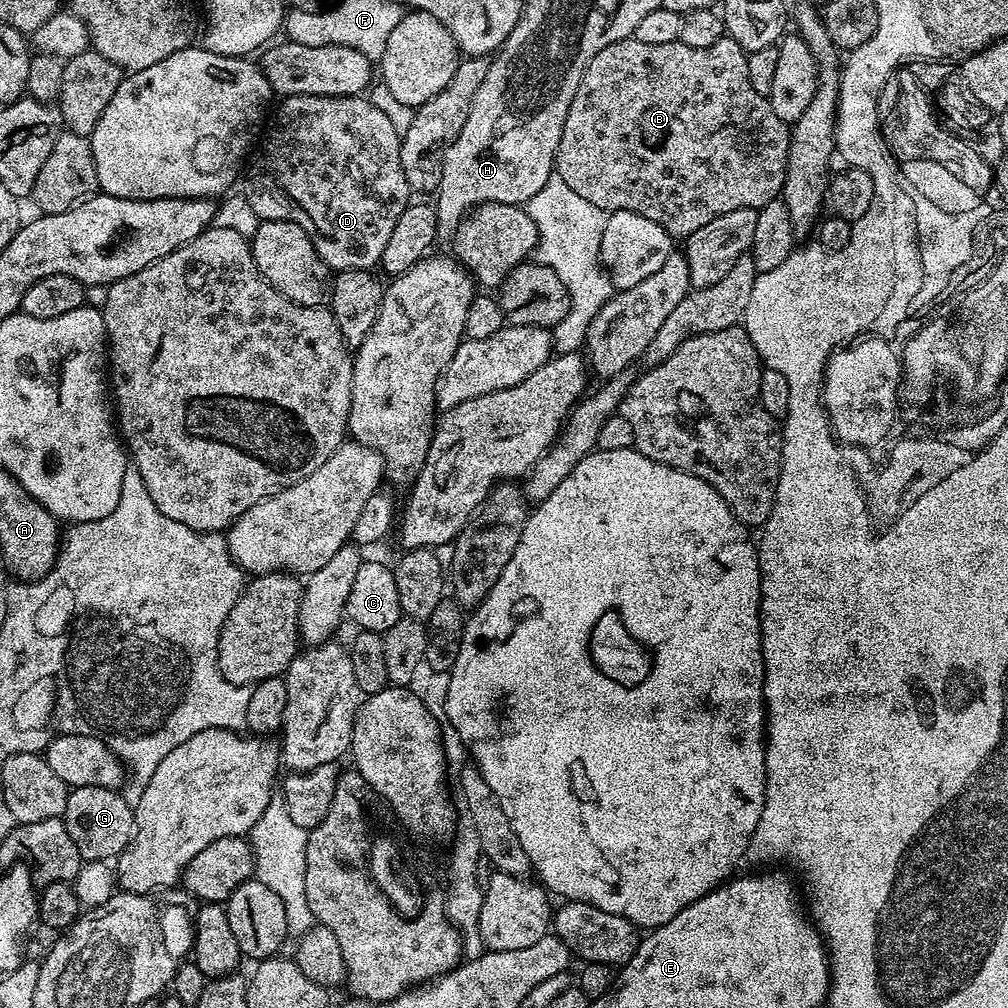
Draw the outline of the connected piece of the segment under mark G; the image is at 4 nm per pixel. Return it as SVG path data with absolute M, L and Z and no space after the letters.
M82 786L71 789L68 793L66 810L63 814L63 822L70 838L74 838L74 846L78 846L78 854L84 862L108 862L120 855L132 842L132 833L136 831L136 813L133 805L114 788L102 786Z

